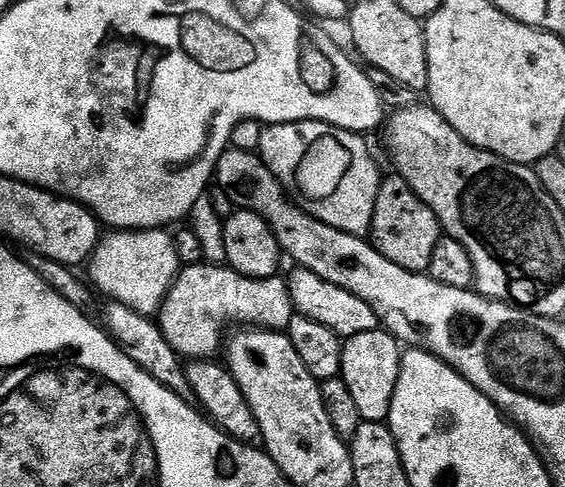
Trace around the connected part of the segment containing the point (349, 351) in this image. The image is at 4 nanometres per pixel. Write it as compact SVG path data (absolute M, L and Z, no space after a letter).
M384 329L350 335L343 343L343 361L340 378L351 392L364 422L385 423L391 409L391 397L395 393L395 385L399 381L401 368L402 344L394 335Z

